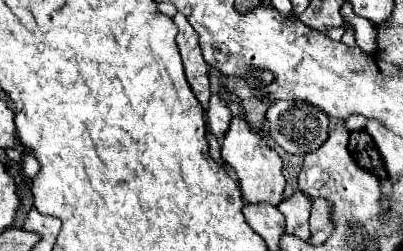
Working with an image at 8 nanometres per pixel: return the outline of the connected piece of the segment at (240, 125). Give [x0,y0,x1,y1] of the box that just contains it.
[222,117,286,205]

